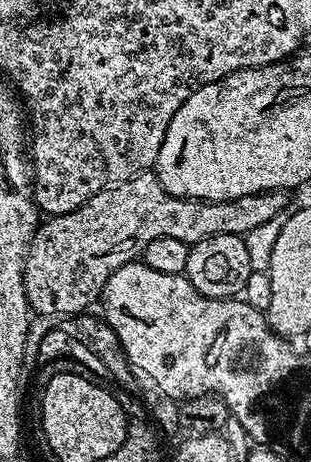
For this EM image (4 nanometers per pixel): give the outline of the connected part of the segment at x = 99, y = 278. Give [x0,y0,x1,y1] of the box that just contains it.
[23,172,287,314]

